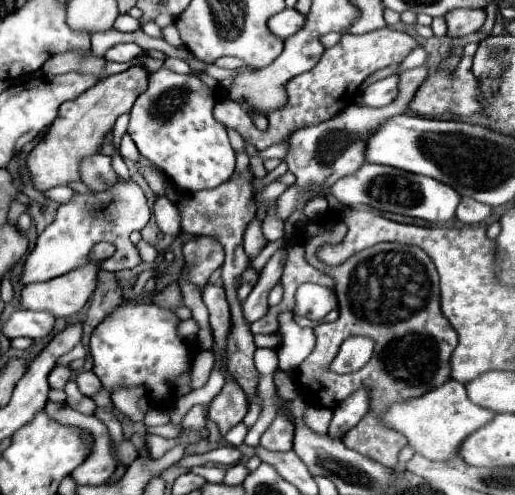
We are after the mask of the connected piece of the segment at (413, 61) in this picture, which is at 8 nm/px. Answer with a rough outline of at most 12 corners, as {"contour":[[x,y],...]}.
{"contour":[[421,46],[401,62],[395,74],[417,68],[427,58]]}

